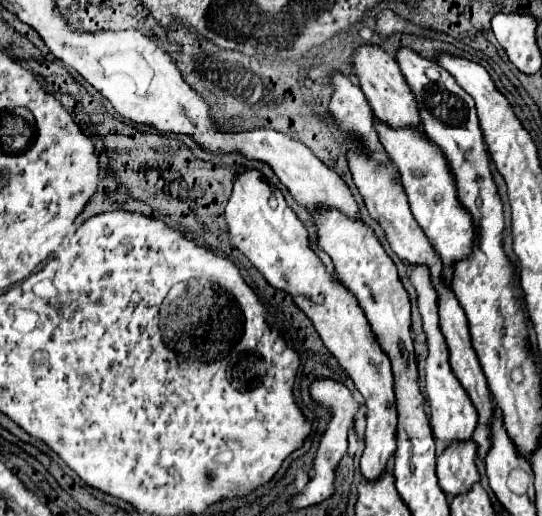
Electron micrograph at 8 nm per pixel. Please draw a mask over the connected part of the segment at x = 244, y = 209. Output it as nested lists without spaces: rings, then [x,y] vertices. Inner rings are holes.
[[[246,170],[234,182],[234,192],[226,206],[226,222],[232,244],[260,270],[266,282],[292,296],[294,304],[312,320],[324,346],[338,360],[338,364],[352,378],[354,386],[366,400],[366,448],[360,460],[362,476],[372,482],[378,480],[388,466],[388,460],[396,452],[396,394],[394,374],[390,360],[380,348],[370,322],[360,310],[352,292],[342,282],[326,272],[326,266],[308,246],[308,232],[286,204],[282,192],[268,184],[258,170]],[[274,196],[278,206],[270,206],[268,200]]]

